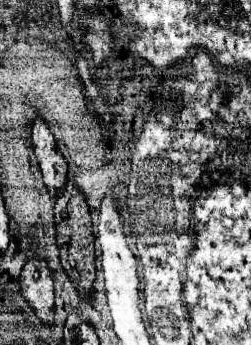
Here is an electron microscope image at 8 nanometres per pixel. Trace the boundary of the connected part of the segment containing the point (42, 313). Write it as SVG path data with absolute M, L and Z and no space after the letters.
M29 257L21 271L21 293L35 309L39 319L47 325L53 323L53 271L43 257Z

